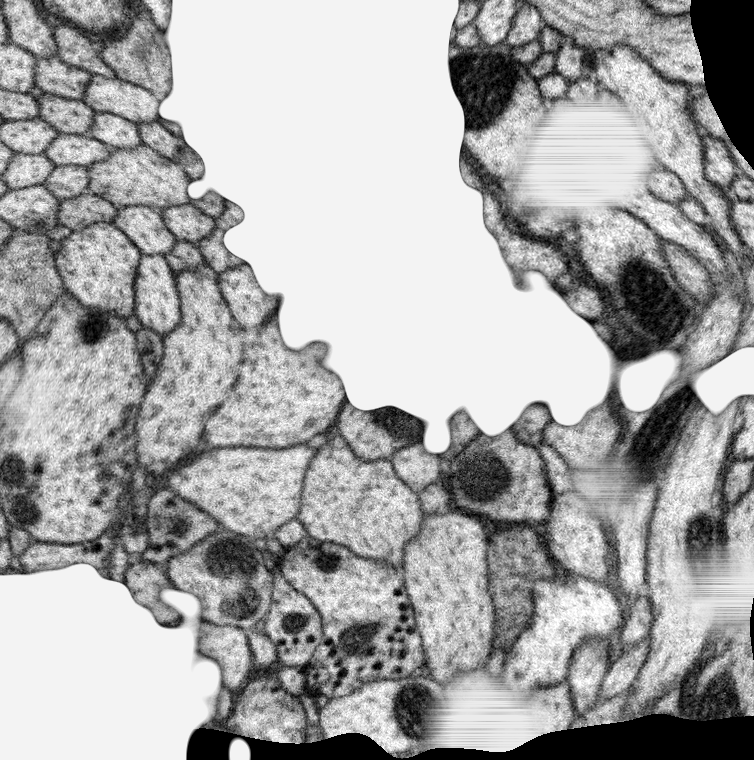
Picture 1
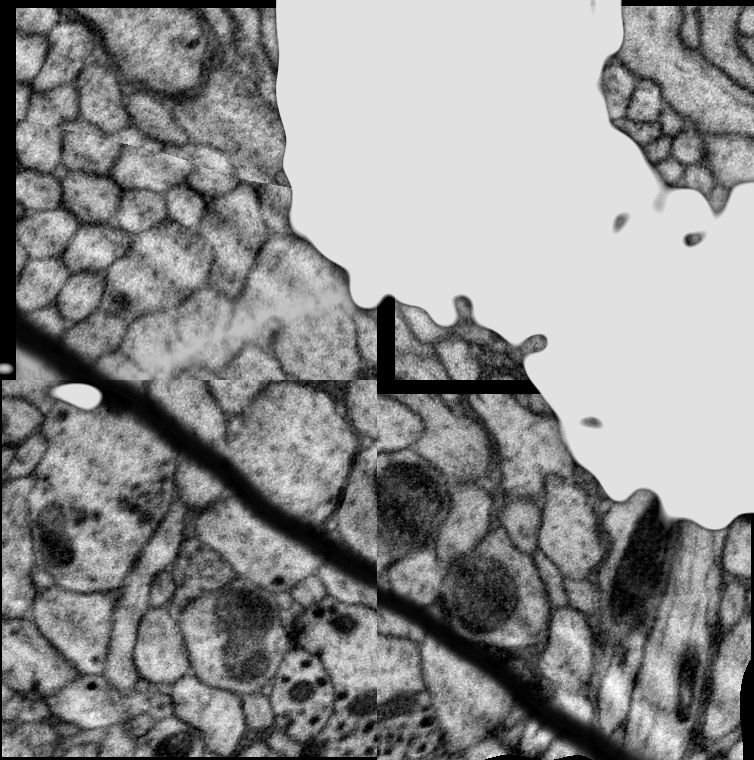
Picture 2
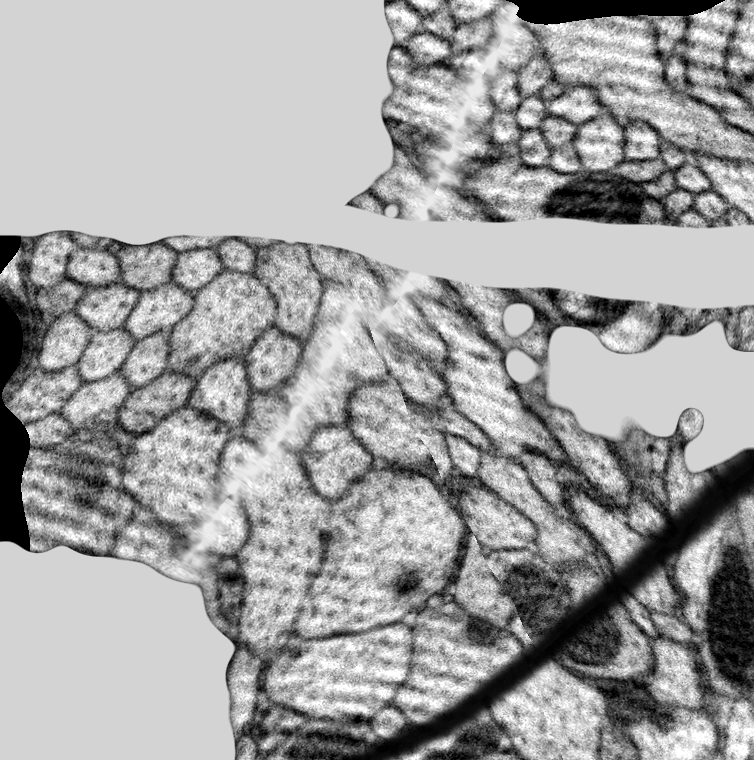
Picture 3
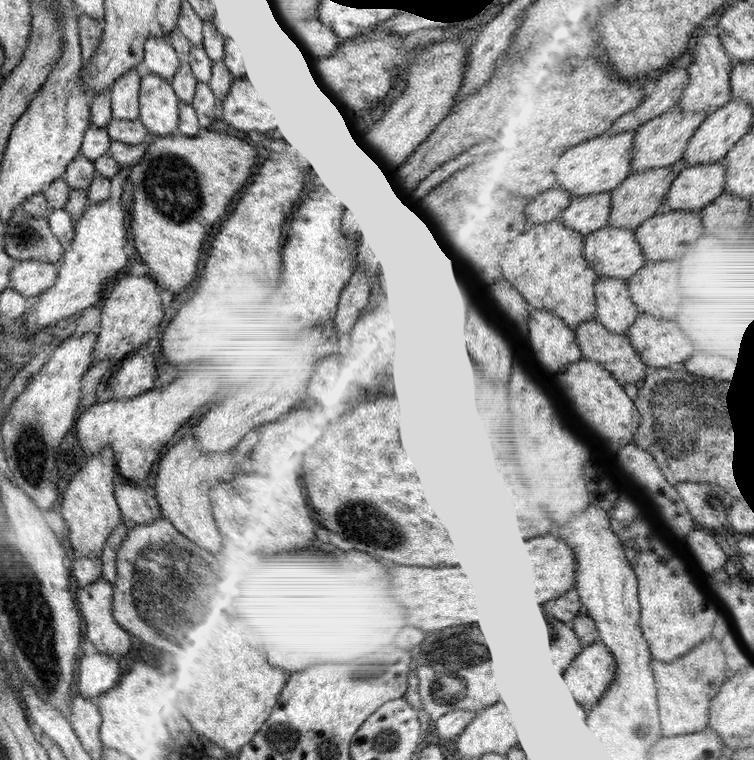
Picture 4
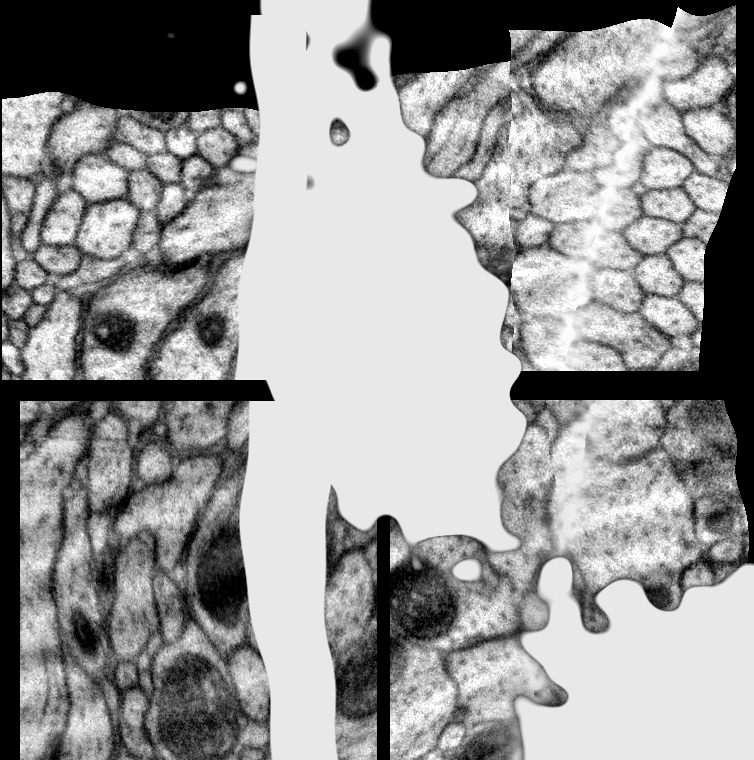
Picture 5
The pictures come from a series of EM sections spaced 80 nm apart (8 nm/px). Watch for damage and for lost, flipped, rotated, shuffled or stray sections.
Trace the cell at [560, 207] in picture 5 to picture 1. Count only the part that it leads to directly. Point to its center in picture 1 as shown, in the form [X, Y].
[128, 101]

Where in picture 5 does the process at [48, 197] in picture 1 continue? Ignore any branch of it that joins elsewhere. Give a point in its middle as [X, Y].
[667, 314]

